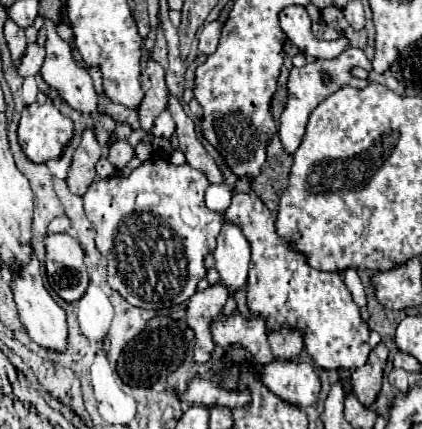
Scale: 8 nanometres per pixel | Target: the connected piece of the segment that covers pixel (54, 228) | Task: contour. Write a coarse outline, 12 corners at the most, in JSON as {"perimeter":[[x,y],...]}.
{"perimeter":[[67,216],[51,220],[47,226],[49,234],[67,232],[71,226]]}

